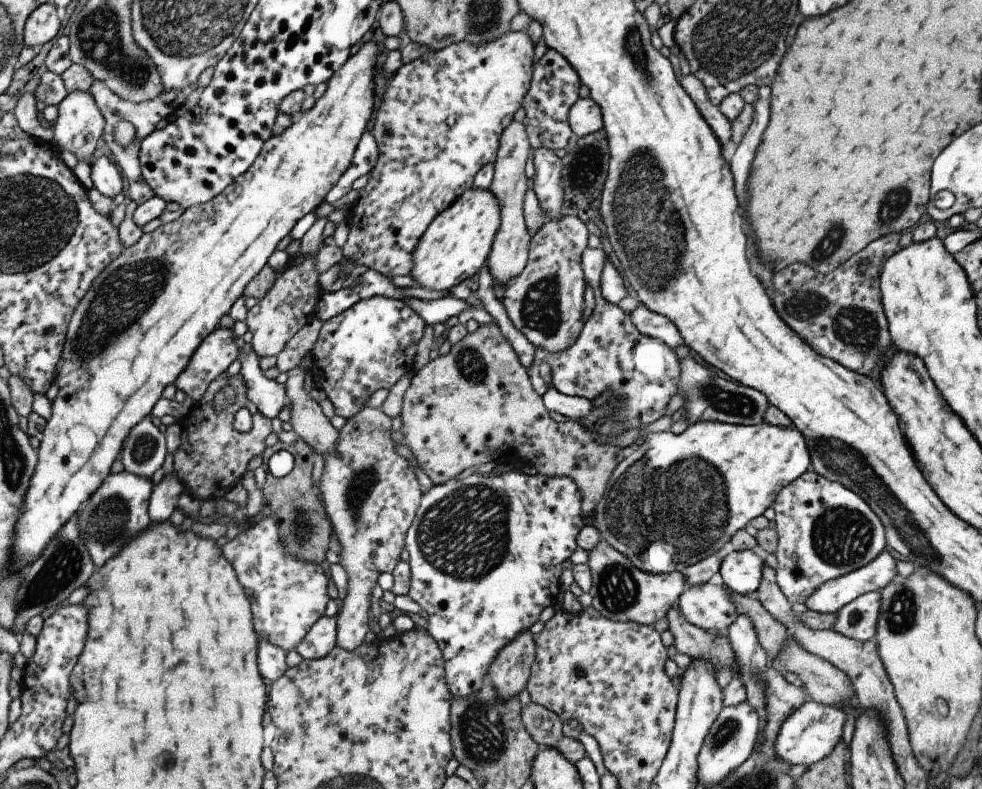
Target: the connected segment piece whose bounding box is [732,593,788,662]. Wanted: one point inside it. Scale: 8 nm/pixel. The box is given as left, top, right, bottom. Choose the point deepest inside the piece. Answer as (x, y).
(770, 634)

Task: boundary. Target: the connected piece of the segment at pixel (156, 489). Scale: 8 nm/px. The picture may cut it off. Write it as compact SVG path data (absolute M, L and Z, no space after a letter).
M167 474L160 482L152 486L149 496L147 516L151 524L159 524L169 520L171 513L177 507L177 498L185 490L175 478L175 474Z

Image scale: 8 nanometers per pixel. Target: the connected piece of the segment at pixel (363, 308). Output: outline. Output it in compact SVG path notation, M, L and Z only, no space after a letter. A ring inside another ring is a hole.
M385 296L361 300L323 323L311 348L311 358L319 370L319 388L333 405L335 415L351 418L364 408L363 404L375 390L390 389L402 375L409 374L413 370L417 343L423 336L423 328L422 319L405 302Z

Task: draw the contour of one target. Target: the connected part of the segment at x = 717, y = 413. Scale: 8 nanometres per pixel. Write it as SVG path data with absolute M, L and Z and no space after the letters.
M691 356L679 359L679 378L677 378L677 392L685 394L683 419L686 425L698 421L716 421L733 425L757 425L763 422L763 412L768 406L765 396L757 390L742 386L735 381L717 376L715 370L697 364Z

